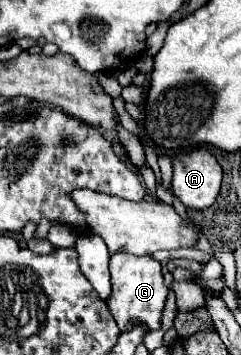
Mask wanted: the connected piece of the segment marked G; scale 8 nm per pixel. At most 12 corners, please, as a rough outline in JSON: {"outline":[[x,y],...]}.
{"outline":[[118,252],[106,300],[122,332],[162,328],[168,286],[152,256]]}

